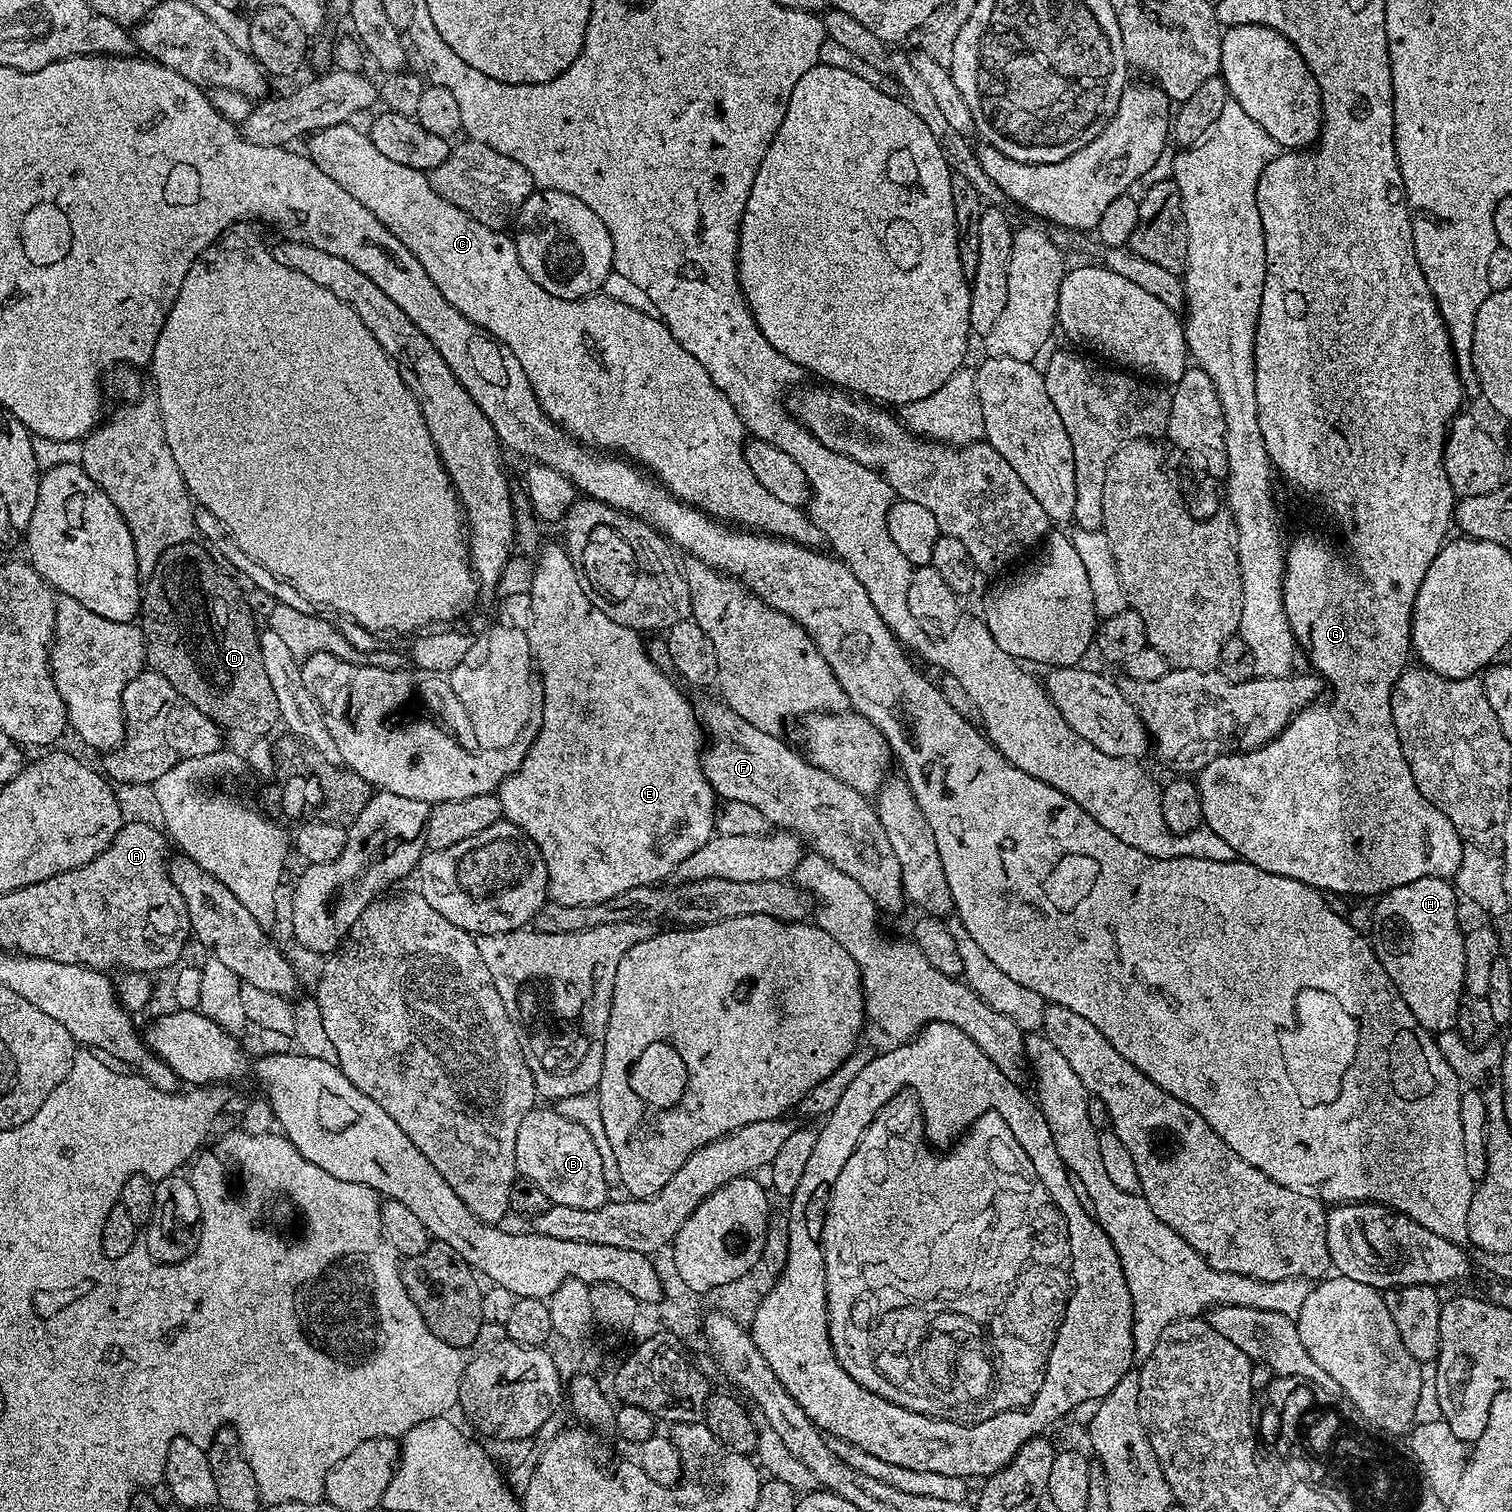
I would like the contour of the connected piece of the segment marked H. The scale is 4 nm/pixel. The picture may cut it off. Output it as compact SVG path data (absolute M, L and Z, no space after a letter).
M1427 876L1406 886L1391 888L1375 901L1376 909L1372 912L1370 939L1378 962L1382 962L1386 974L1390 974L1394 986L1398 986L1406 1006L1410 1006L1410 1014L1414 1014L1421 1026L1433 1034L1455 1029L1460 1001L1465 995L1464 932L1456 917L1456 900L1458 893L1445 877Z

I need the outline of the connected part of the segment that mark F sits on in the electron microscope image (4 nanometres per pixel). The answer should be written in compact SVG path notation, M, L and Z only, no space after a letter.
M697 699L694 707L707 740L701 753L701 768L719 799L753 806L763 814L771 827L803 838L815 855L826 858L832 866L858 882L879 911L898 912L902 906L905 907L901 866L890 847L886 832L882 829L875 805L867 797L840 782L828 771L814 767L797 749L795 751L790 748L784 738L758 730L758 726L750 726L750 722L742 718L742 714L730 710L730 706L723 700Z

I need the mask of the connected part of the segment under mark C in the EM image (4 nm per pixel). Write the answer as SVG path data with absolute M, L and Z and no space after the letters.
M349 122L311 133L306 140L308 143L306 155L318 166L318 170L322 170L322 174L330 174L330 178L334 178L334 182L338 182L338 186L342 186L346 194L351 194L357 202L362 202L362 206L366 206L366 210L370 210L370 214L374 214L374 218L378 218L378 222L382 222L382 226L386 226L386 230L390 230L390 234L394 234L394 238L398 238L398 242L402 242L402 246L406 246L406 250L410 250L410 254L414 254L418 262L422 262L422 270L430 274L430 282L434 282L434 286L442 290L442 298L446 298L446 302L450 302L454 310L470 318L470 322L489 332L494 339L512 351L514 358L522 362L522 370L526 370L526 378L530 378L530 386L538 398L541 410L556 423L557 428L563 428L573 440L579 440L581 444L593 450L619 454L635 462L641 469L651 473L673 496L700 509L701 512L707 512L709 516L721 522L727 522L729 525L739 526L741 529L751 530L757 534L796 534L792 532L811 533L813 531L811 519L800 508L778 502L778 498L774 498L774 494L770 494L770 490L764 489L762 482L758 482L758 478L750 474L750 468L746 466L744 458L746 443L744 423L738 418L734 406L730 406L726 394L722 394L722 390L718 390L718 386L710 382L710 374L706 374L706 370L702 370L702 365L691 354L686 354L682 346L678 346L674 334L670 334L663 320L656 316L642 314L642 310L634 310L631 306L622 306L622 302L614 302L614 298L603 294L586 296L582 300L563 300L554 298L554 294L546 294L546 290L542 290L542 286L538 286L538 282L534 282L534 278L530 278L530 274L522 270L516 241L507 231L482 226L482 222L472 220L465 212L458 210L458 206L446 202L446 198L439 196L430 186L425 173L414 170L410 166L401 166L399 162L390 162L390 158L385 158L375 148L367 131L360 129L359 132L354 125L355 123Z

